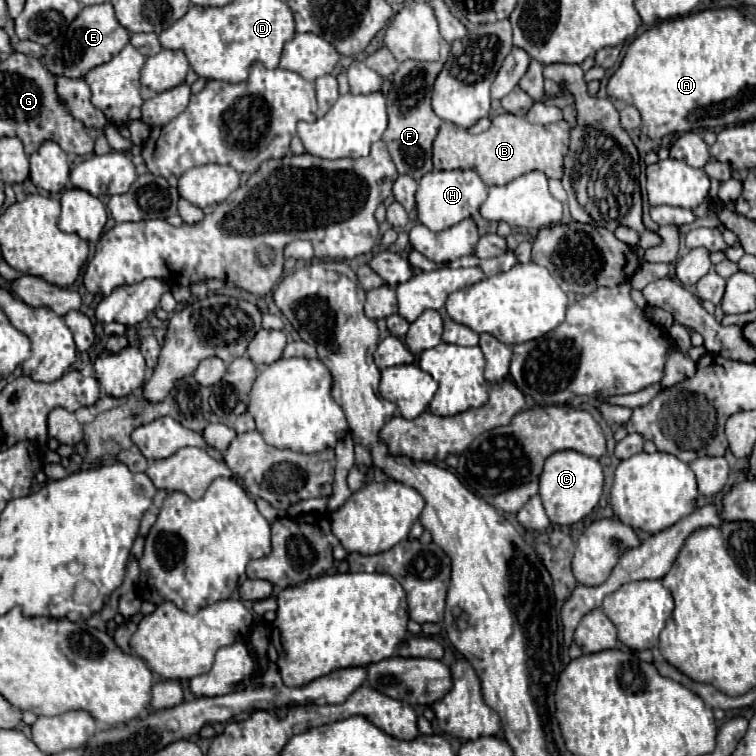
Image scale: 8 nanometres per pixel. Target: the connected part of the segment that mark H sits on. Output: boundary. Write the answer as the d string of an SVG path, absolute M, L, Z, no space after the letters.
M453 169L453 171L431 171L417 187L417 215L419 221L431 231L445 231L463 219L473 217L483 201L487 199L487 185L473 169Z

